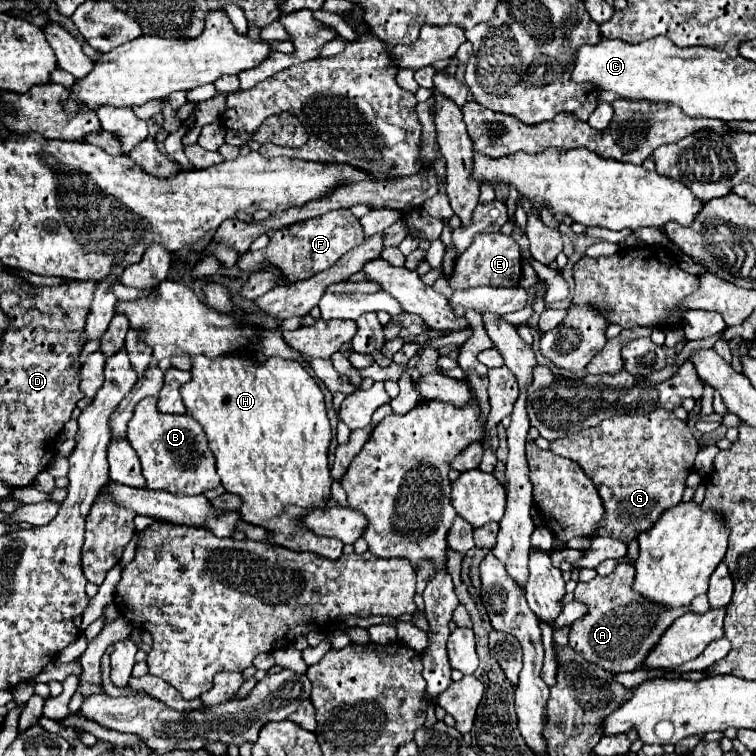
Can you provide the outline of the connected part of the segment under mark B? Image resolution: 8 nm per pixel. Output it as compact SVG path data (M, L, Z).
M155 396L143 398L135 406L127 430L127 440L141 460L147 488L165 490L171 494L195 496L221 484L215 472L215 458L207 446L203 428L189 414L181 414L181 416L161 414L157 410Z

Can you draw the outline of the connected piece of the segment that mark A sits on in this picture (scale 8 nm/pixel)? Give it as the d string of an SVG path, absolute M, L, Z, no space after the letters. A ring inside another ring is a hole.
M617 564L609 576L595 576L587 584L579 582L575 588L575 600L585 602L589 606L589 614L573 624L569 646L575 652L581 652L585 660L599 664L613 674L641 668L647 652L651 652L659 642L659 636L663 636L679 616L689 612L689 608L659 608L659 604L643 600L643 596L631 588L633 578L633 564Z

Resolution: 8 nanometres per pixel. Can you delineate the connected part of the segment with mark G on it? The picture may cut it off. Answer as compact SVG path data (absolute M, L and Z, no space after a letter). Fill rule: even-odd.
M657 408L647 416L625 414L603 420L595 428L551 442L549 450L575 460L593 480L605 504L605 518L595 536L625 540L629 546L641 532L651 530L665 510L681 502L685 478L693 470L699 444L687 422L677 420L665 408Z

